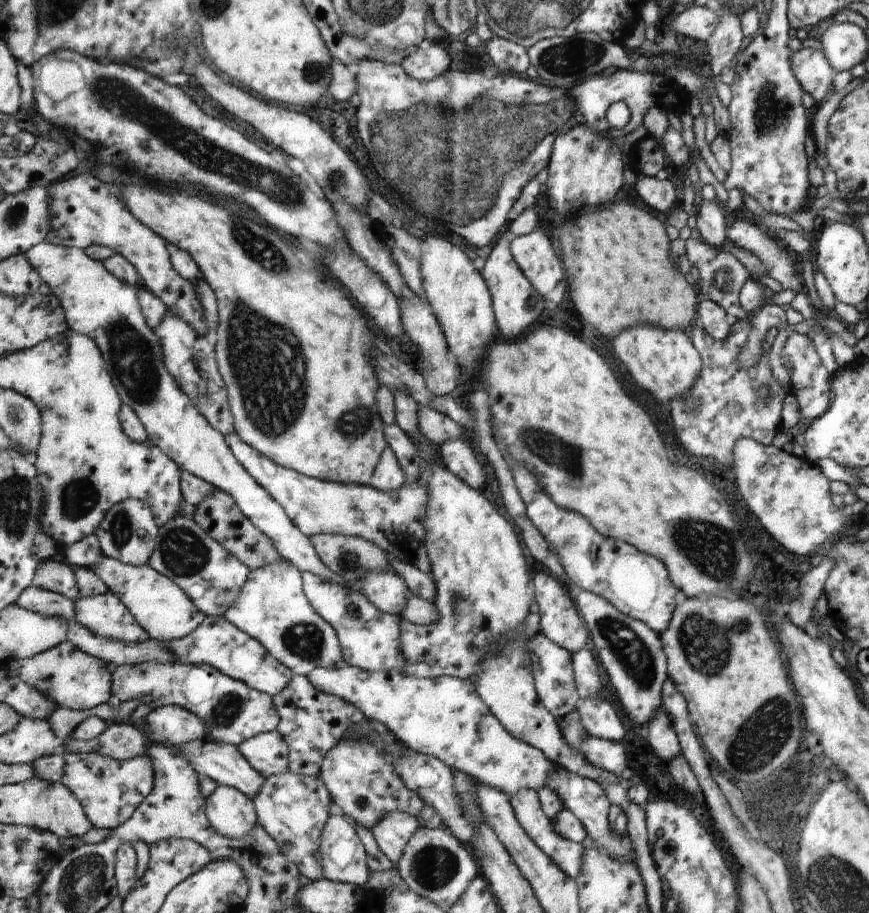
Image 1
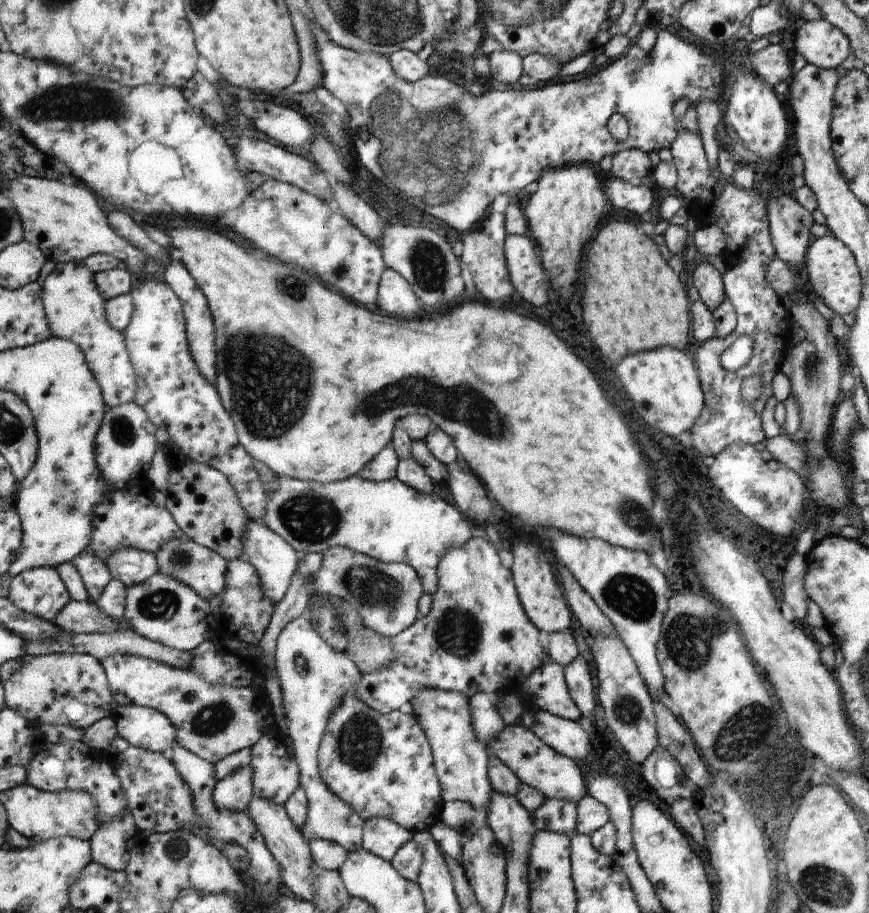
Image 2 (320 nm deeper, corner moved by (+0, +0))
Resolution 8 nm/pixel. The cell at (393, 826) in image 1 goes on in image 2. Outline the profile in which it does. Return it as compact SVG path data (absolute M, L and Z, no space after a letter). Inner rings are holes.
M374 817L366 819L363 822L363 847L364 850L371 851L372 854L378 855L386 861L391 861L395 854L399 852L402 846L412 840L414 832L409 831L392 819L384 817Z

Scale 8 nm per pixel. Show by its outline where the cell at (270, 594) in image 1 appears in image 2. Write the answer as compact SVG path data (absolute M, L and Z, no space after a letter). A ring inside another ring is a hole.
M252 519L247 522L247 529L241 538L243 539L241 542L243 551L247 555L248 562L252 563L262 579L264 594L274 603L282 601L290 580L292 580L292 575L298 570L300 563L298 552L287 539L276 534L262 522Z

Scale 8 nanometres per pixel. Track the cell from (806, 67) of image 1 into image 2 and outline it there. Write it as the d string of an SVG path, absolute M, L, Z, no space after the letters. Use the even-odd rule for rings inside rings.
M770 44L755 53L749 53L750 68L764 83L775 87L780 82L789 82L792 74L790 63L792 53L786 52L782 46Z

